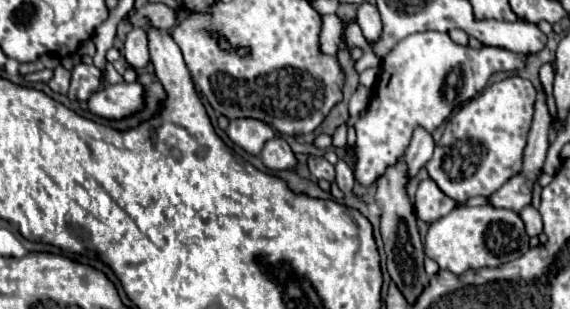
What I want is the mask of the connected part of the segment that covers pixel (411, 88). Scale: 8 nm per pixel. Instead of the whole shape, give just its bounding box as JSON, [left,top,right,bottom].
[354,31,528,185]

